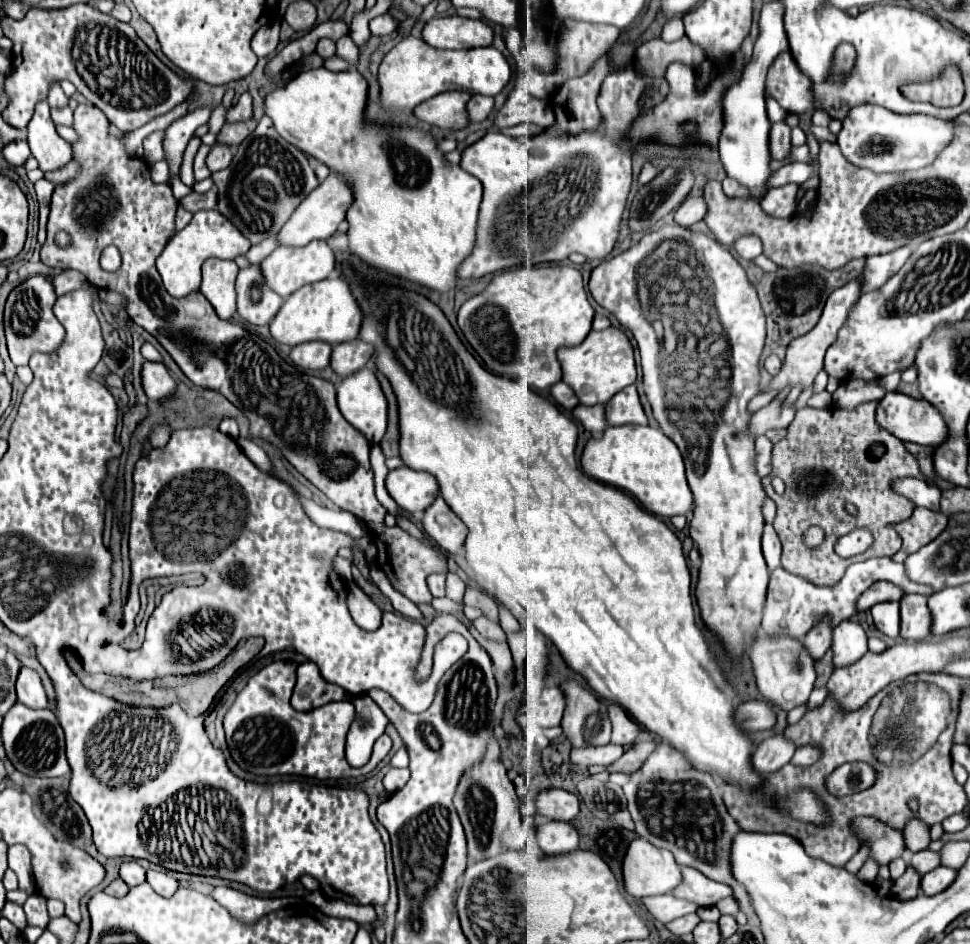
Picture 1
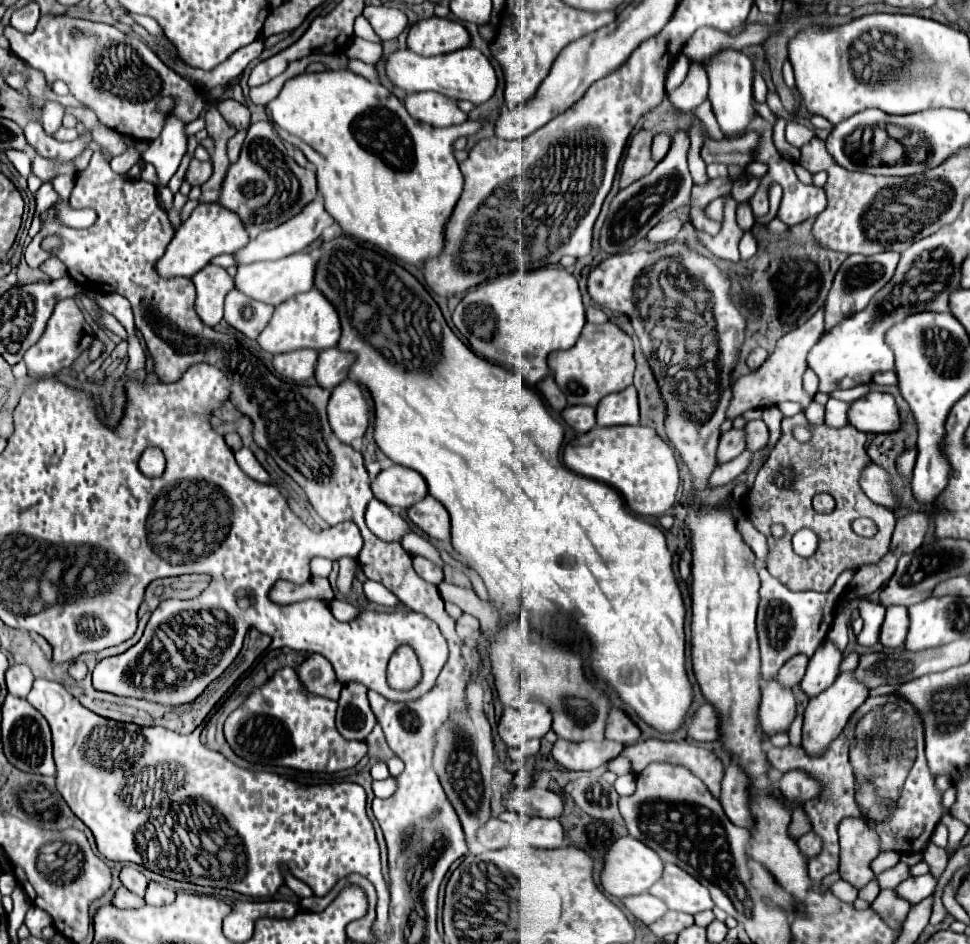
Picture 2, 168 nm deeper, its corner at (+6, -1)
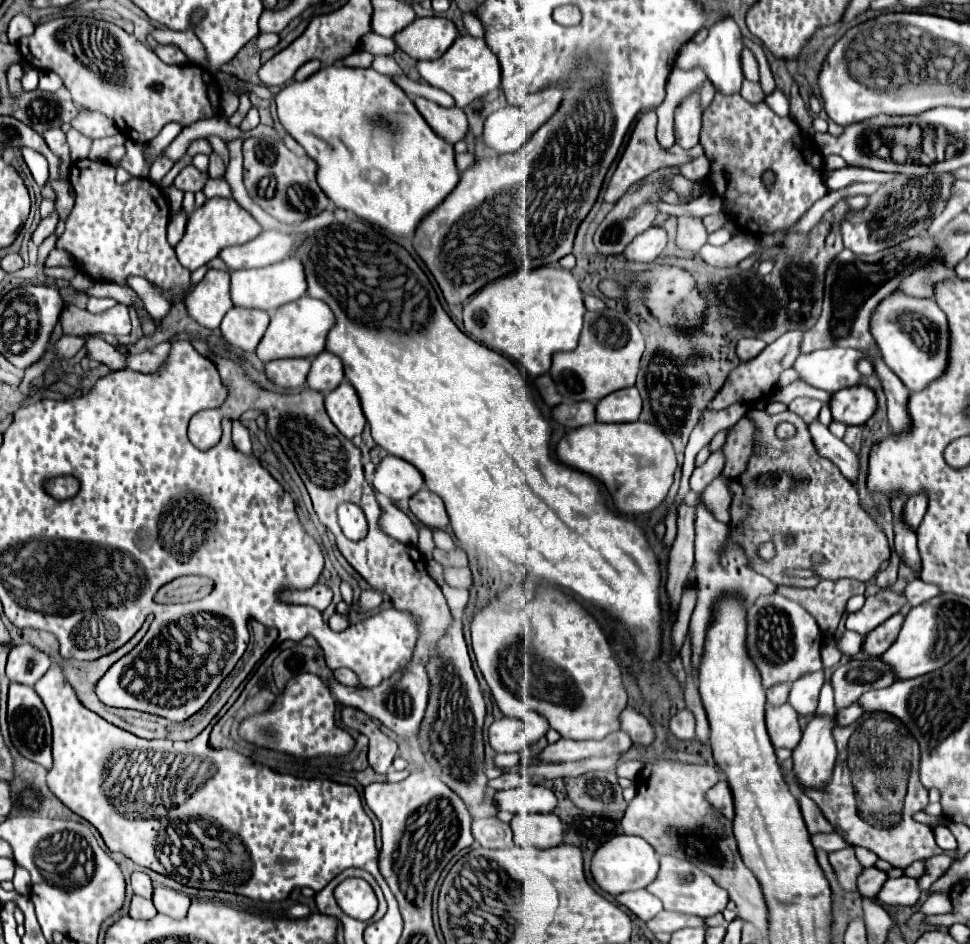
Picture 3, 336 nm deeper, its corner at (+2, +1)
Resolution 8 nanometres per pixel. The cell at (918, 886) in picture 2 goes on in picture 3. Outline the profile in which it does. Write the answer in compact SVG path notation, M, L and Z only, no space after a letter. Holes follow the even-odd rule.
M896 878L884 882L880 888L880 894L876 894L876 900L888 906L914 906L920 898L920 888L916 878Z

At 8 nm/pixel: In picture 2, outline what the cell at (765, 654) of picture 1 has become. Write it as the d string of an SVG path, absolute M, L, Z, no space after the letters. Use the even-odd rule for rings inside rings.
M776 676L772 680L764 680L762 700L758 708L762 730L768 736L788 730L794 716L796 716L796 698L792 688L784 688L784 684L776 680Z

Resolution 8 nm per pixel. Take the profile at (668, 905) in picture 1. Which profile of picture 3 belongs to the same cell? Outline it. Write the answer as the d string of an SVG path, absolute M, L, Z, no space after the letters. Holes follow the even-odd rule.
M634 890L634 892L624 892L616 896L616 900L626 906L630 912L634 912L640 920L650 920L662 910L662 902L652 896L648 890Z

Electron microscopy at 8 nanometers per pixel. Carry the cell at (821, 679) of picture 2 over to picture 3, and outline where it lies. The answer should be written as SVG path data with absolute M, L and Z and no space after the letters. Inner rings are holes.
M822 670L806 674L804 678L796 680L790 688L788 704L796 710L798 716L812 716L816 706L818 706L818 694L824 684L824 674Z

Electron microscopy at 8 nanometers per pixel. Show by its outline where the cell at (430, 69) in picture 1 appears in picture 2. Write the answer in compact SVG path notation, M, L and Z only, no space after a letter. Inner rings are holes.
M474 46L456 50L450 54L440 54L440 56L420 56L412 52L410 48L396 50L386 58L384 70L386 70L388 80L396 88L402 88L406 94L434 90L454 100L470 100L474 104L482 104L496 90L496 72L490 60Z

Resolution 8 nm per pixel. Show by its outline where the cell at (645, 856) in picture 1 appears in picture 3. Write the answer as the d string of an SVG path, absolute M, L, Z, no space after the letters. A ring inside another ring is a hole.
M614 836L606 840L602 846L592 856L592 866L590 866L594 882L608 894L616 896L628 890L640 890L646 888L658 874L658 854L654 848L642 840L640 836Z

